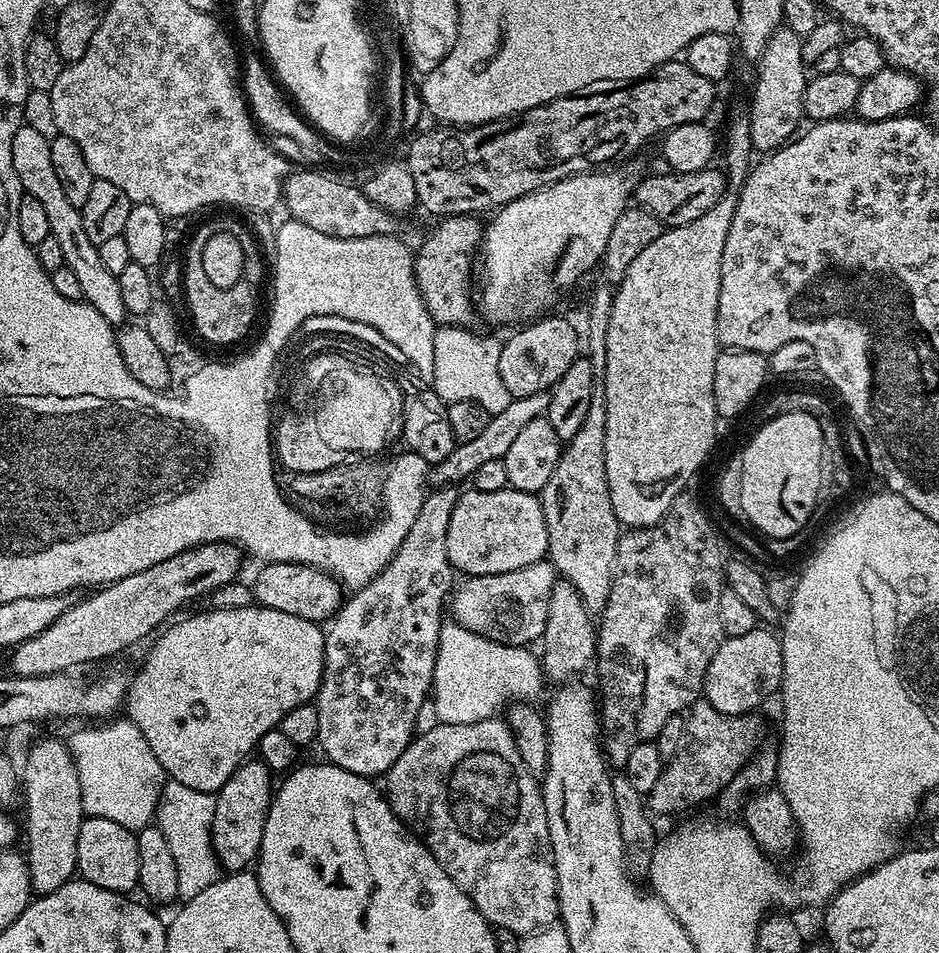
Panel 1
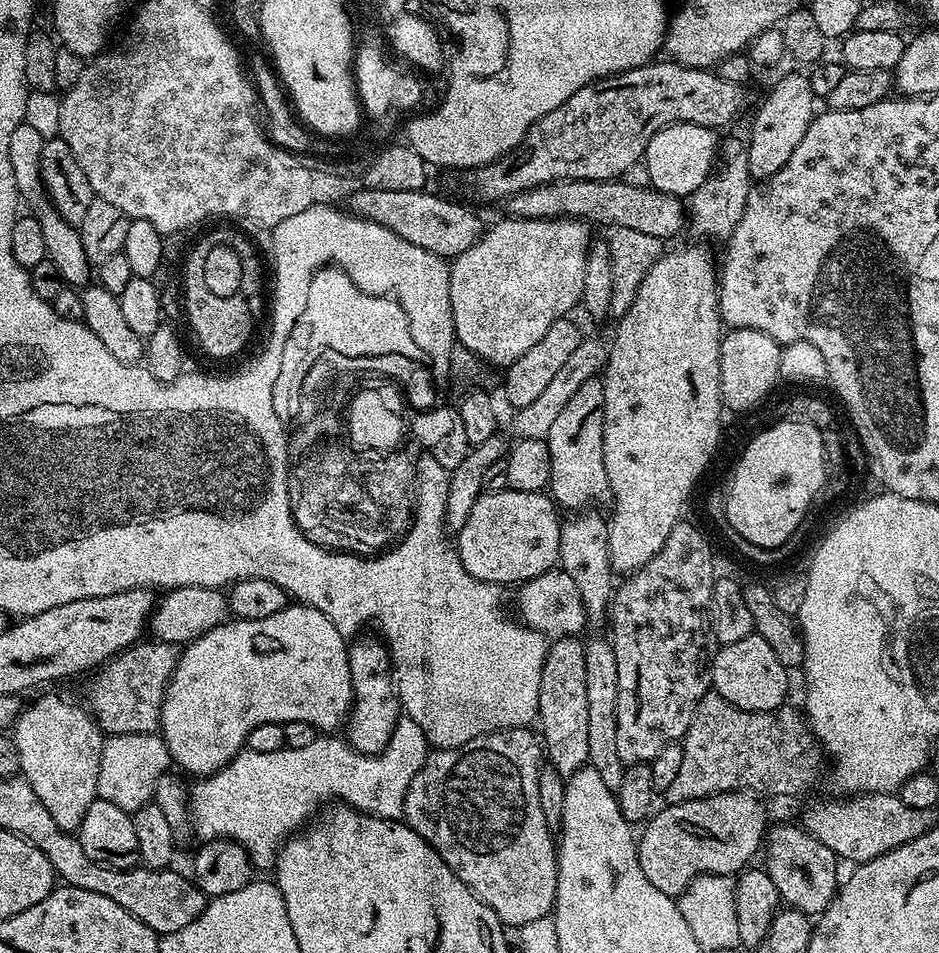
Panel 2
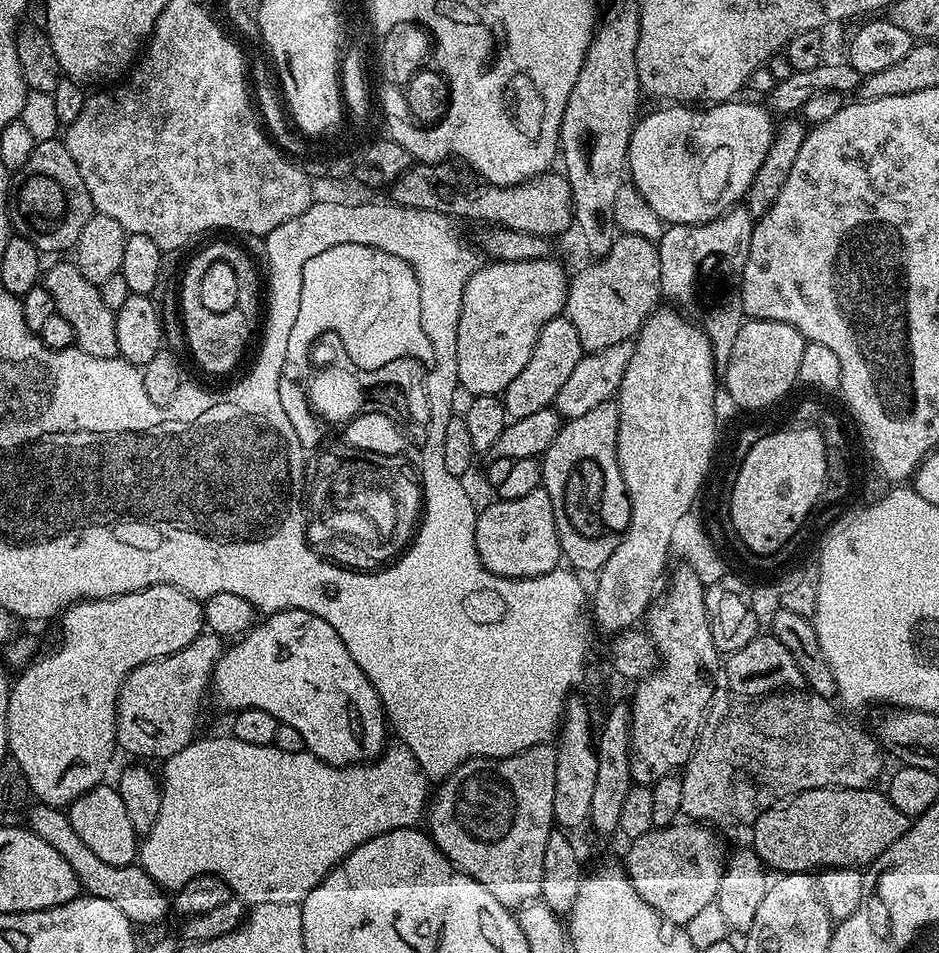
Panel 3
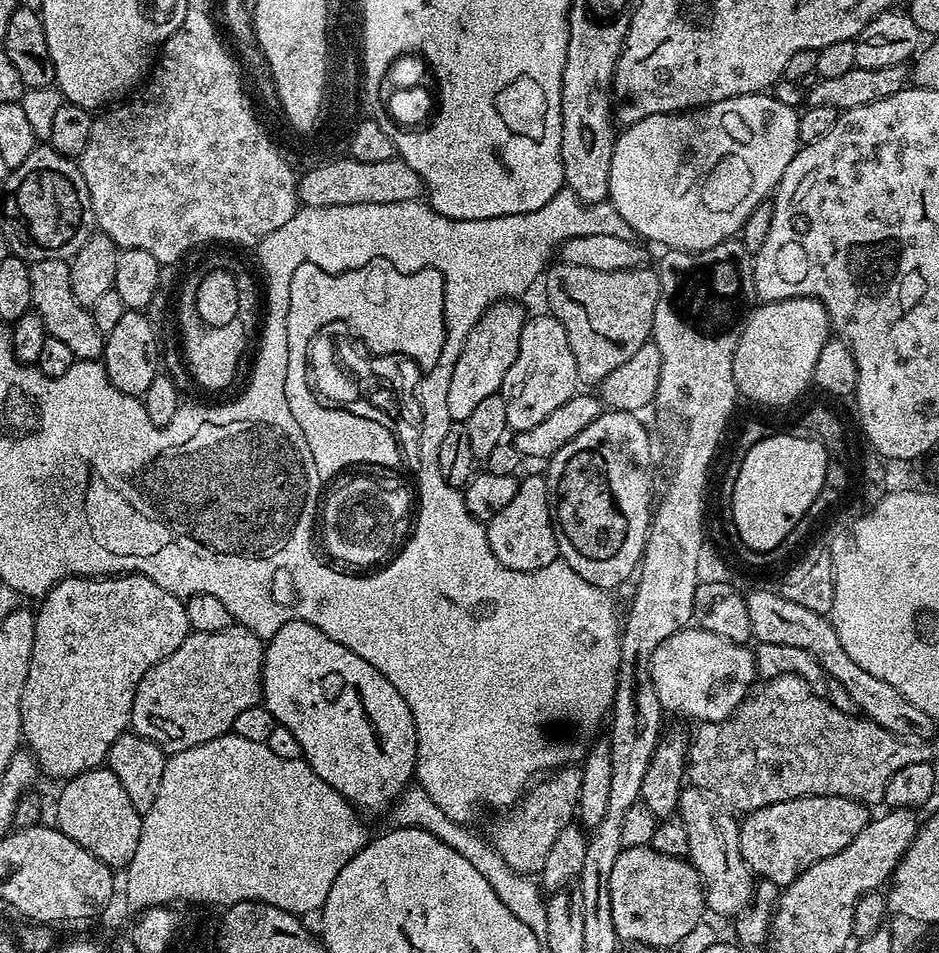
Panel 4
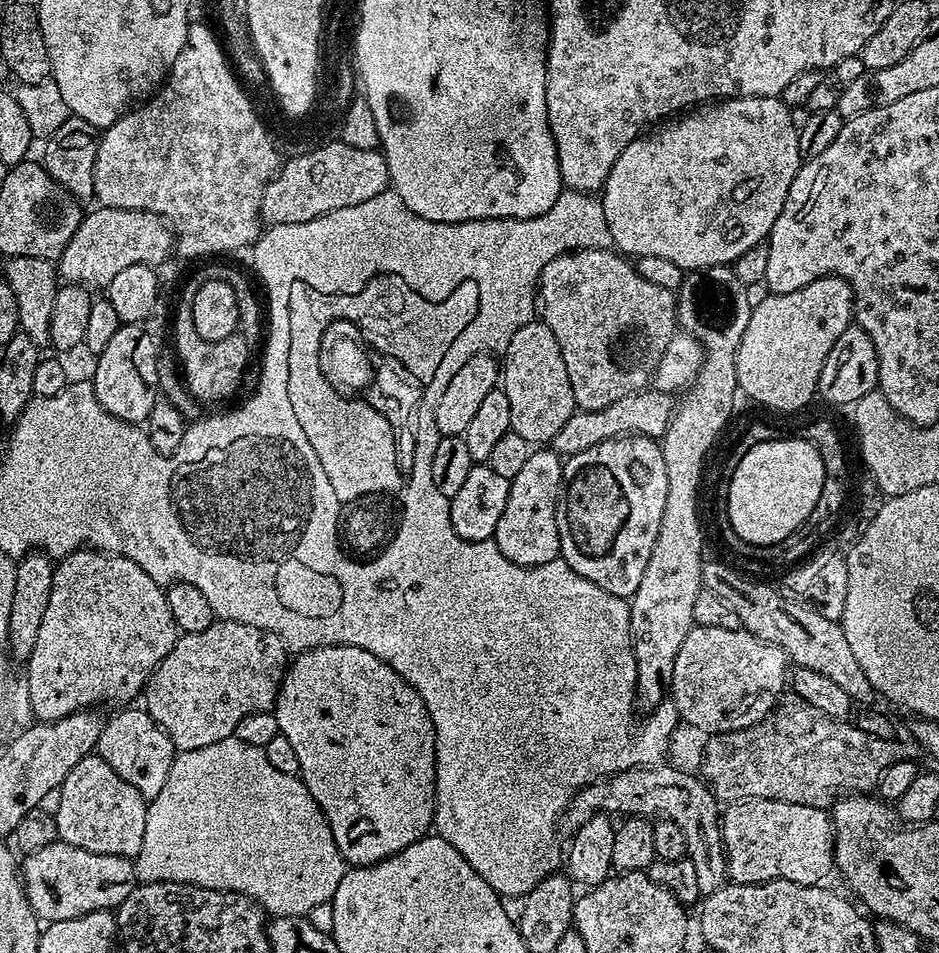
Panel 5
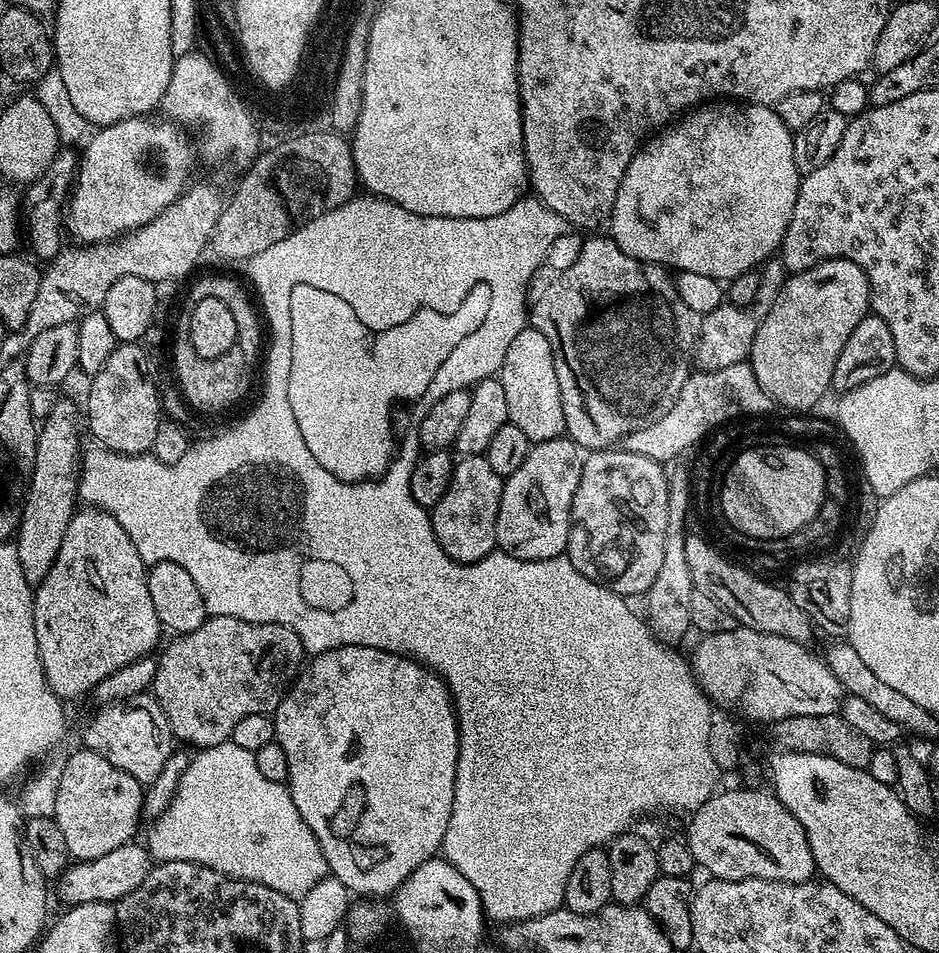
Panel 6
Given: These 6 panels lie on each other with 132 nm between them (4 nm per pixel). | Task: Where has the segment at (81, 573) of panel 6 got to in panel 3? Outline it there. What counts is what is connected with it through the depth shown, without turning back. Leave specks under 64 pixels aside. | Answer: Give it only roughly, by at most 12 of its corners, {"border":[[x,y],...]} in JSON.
{"border":[[169,584],[81,600],[11,681],[8,750],[64,810],[107,777],[138,666],[205,631]]}

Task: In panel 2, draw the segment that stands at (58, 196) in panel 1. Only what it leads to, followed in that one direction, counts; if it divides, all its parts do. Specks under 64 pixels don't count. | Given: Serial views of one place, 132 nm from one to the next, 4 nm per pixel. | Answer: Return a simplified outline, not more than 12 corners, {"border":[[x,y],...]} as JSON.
{"border":[[20,124],[10,137],[16,194],[38,218],[48,259],[65,285],[84,286],[94,268],[79,227],[44,193],[45,139]]}

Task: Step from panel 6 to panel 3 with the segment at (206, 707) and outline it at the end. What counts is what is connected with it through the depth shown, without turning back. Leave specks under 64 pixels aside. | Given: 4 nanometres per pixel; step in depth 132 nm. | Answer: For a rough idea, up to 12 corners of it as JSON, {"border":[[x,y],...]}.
{"border":[[205,630],[138,666],[116,703],[121,753],[169,760],[197,739],[220,660]]}

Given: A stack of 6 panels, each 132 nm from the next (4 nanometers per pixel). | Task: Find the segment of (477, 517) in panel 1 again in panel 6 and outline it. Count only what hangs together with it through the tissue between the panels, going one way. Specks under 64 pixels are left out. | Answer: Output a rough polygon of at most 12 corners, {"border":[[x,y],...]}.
{"border":[[532,445],[504,481],[496,548],[565,555],[581,449]]}

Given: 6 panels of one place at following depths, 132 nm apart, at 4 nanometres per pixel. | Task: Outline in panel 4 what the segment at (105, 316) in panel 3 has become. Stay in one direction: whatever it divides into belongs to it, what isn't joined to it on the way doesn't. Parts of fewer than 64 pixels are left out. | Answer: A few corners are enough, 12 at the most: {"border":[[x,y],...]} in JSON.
{"border":[[33,260],[30,298],[50,336],[99,361],[105,333],[70,290],[68,260]]}

